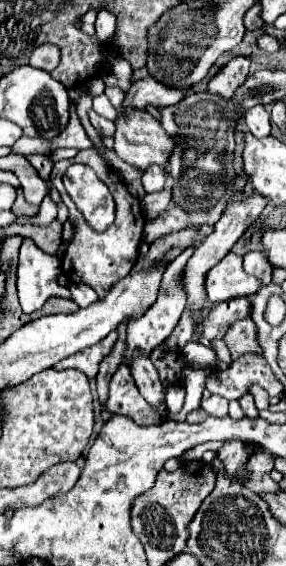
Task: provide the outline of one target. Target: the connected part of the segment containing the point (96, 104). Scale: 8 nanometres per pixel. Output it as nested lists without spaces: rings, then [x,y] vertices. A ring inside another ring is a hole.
[[[101,94],[101,96],[95,96],[95,98],[93,98],[93,110],[95,110],[99,116],[103,116],[103,118],[111,120],[111,102],[107,100],[107,96],[105,96],[105,94]]]

